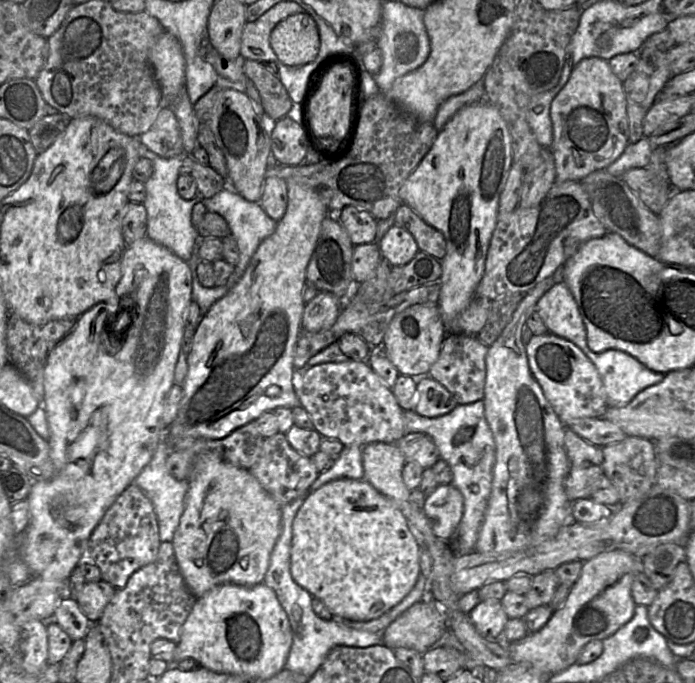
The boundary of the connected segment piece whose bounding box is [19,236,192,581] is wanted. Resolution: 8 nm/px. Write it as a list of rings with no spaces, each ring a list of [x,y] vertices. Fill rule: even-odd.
[[[147,236],[144,238],[141,238],[131,245],[128,245],[123,253],[122,256],[122,276],[116,285],[115,289],[113,290],[113,294],[106,300],[101,301],[94,306],[92,306],[90,309],[85,311],[78,319],[76,320],[76,324],[74,328],[70,331],[70,333],[63,338],[58,344],[50,351],[48,357],[47,357],[47,362],[45,365],[45,370],[44,370],[44,393],[43,393],[43,398],[42,398],[42,407],[44,408],[46,418],[47,418],[47,423],[48,423],[48,429],[49,429],[49,438],[47,440],[48,445],[49,445],[49,455],[50,458],[55,466],[55,474],[48,480],[45,481],[38,481],[33,483],[30,493],[27,497],[27,501],[29,504],[29,522],[23,531],[23,538],[20,536],[19,537],[19,554],[21,555],[21,558],[23,561],[26,563],[28,566],[29,570],[31,571],[31,574],[33,577],[38,577],[43,580],[67,580],[69,575],[71,574],[72,570],[82,561],[82,559],[86,558],[86,551],[87,551],[87,542],[88,539],[94,530],[94,528],[97,526],[103,515],[105,514],[106,510],[111,506],[111,504],[116,500],[116,498],[131,484],[133,483],[134,479],[137,477],[137,475],[141,472],[141,470],[149,463],[151,460],[154,451],[158,445],[158,443],[161,440],[165,440],[165,432],[166,432],[166,426],[164,425],[163,422],[163,411],[164,411],[164,400],[168,392],[170,391],[171,387],[173,386],[174,382],[174,372],[175,372],[175,367],[176,363],[178,360],[178,356],[180,354],[180,349],[181,349],[181,341],[183,338],[183,333],[185,330],[185,315],[186,311],[189,307],[190,302],[192,301],[192,273],[190,266],[188,265],[187,261],[182,260],[179,258],[177,255],[175,255],[172,251],[167,249],[166,247],[155,243],[153,240],[149,239]],[[115,320],[118,320],[119,325],[116,325],[114,329],[112,330],[120,330],[122,334],[125,334],[125,340],[121,348],[117,351],[116,349],[110,349],[110,343],[107,338],[107,327],[112,324]]]

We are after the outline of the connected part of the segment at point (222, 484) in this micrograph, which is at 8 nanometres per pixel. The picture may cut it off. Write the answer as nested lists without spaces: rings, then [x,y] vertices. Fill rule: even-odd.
[[[212,451],[193,458],[184,510],[172,539],[179,570],[198,598],[223,583],[254,586],[262,583],[270,554],[281,533],[280,506],[244,468],[223,461]]]

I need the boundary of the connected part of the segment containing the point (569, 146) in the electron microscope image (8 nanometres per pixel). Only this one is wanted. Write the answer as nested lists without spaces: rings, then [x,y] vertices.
[[[598,57],[582,59],[572,70],[562,90],[550,107],[553,141],[551,151],[555,164],[555,182],[581,181],[596,170],[607,168],[619,158],[629,143],[629,124],[623,82],[612,72],[609,62]]]

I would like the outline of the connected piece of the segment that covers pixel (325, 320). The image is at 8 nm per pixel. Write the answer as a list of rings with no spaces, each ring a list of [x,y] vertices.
[[[319,291],[305,304],[302,316],[302,331],[317,333],[329,329],[343,309],[344,300],[333,293]]]

